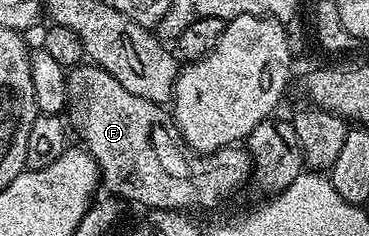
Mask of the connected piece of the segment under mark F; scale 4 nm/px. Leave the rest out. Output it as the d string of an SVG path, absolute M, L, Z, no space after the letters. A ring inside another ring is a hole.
M92 62L72 69L67 79L68 123L74 133L81 135L80 143L97 161L100 183L104 187L106 184L114 197L142 204L145 210L213 208L220 200L235 195L248 180L250 183L255 169L244 147L221 148L208 154L190 150L162 105L135 98L107 70Z

